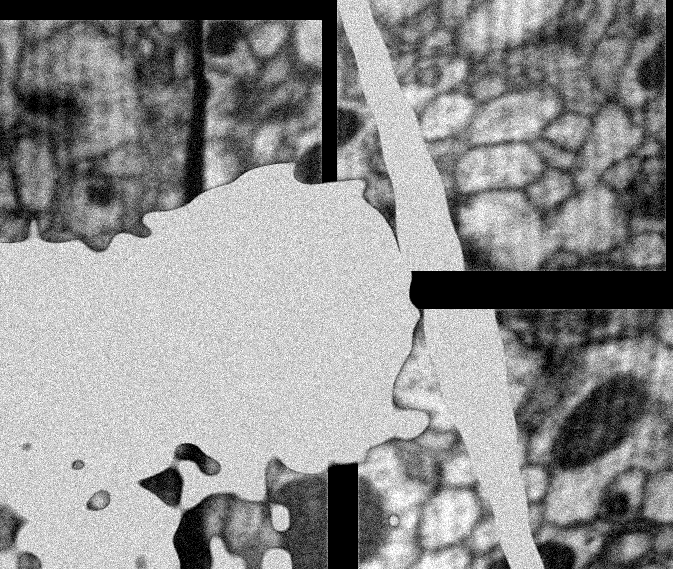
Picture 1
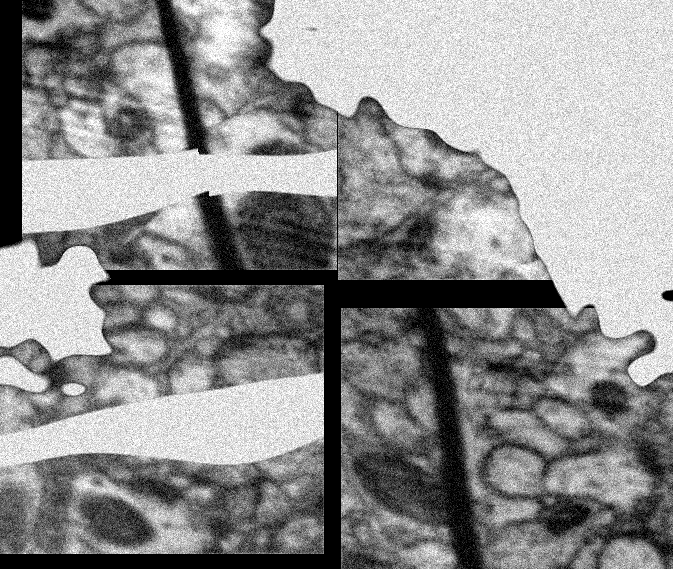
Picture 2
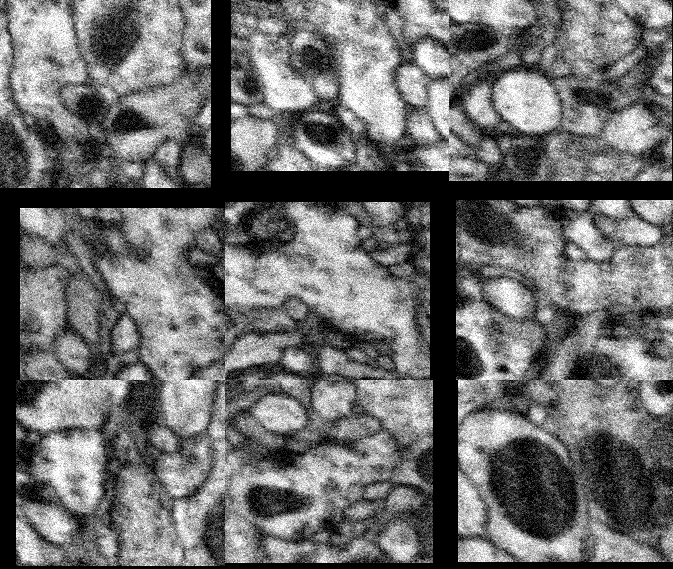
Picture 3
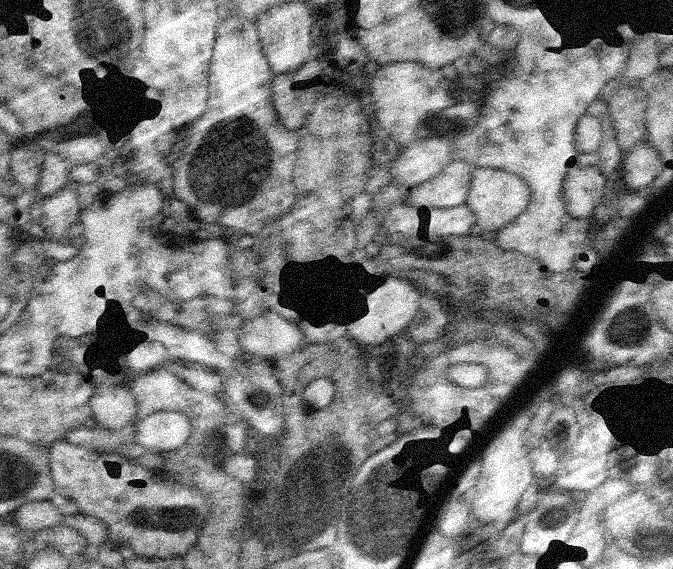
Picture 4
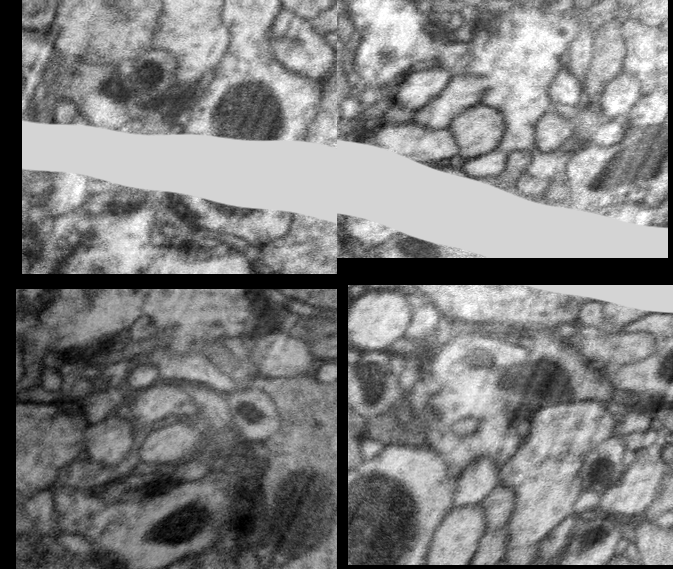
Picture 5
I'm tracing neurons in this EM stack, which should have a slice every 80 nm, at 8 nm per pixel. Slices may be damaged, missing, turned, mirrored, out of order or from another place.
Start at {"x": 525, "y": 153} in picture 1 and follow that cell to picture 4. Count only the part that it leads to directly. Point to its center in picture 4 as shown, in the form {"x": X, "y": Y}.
{"x": 497, "y": 197}

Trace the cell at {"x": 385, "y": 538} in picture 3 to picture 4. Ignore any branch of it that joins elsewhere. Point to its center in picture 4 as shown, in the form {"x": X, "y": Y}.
{"x": 50, "y": 567}

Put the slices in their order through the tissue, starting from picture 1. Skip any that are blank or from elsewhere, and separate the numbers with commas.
1, 2, 5, 3, 4

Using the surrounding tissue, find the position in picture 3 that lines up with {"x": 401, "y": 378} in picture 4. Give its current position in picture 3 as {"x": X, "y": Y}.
{"x": 508, "y": 170}

